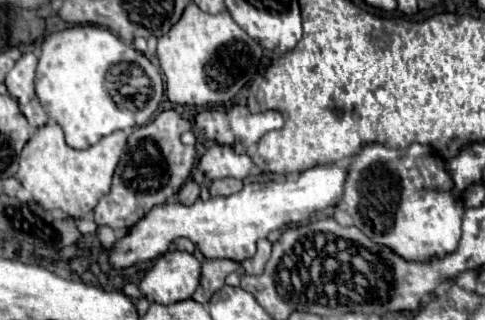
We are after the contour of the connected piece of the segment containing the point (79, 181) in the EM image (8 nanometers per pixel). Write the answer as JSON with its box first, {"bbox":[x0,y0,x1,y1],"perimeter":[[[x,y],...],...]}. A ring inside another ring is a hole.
{"bbox":[17,122,127,218],"perimeter":[[[49,122],[47,126],[39,128],[25,144],[19,158],[17,180],[33,194],[33,200],[39,202],[43,208],[63,210],[73,218],[83,218],[89,212],[93,212],[99,198],[109,192],[111,178],[115,166],[119,164],[125,144],[127,144],[127,134],[117,130],[101,138],[95,146],[87,150],[75,150],[65,144],[61,126]]]}

